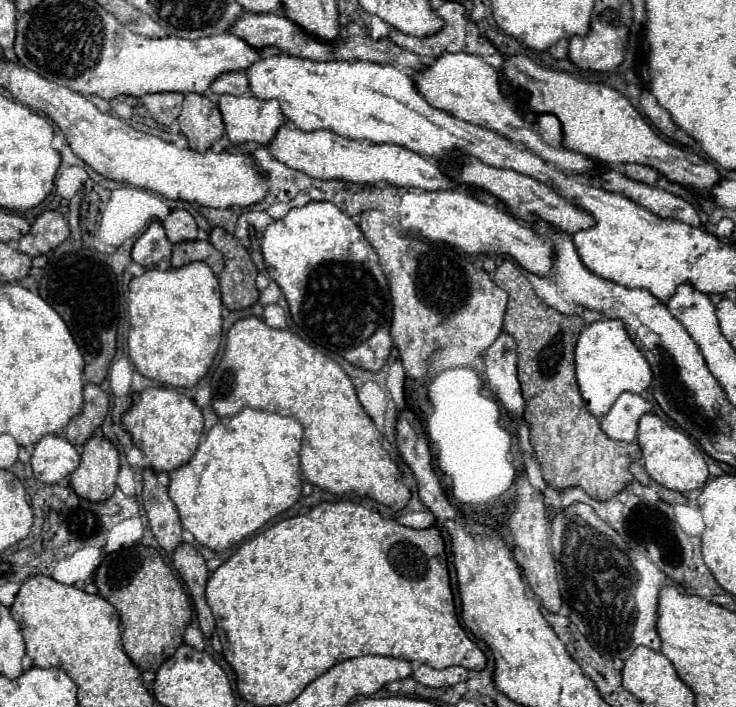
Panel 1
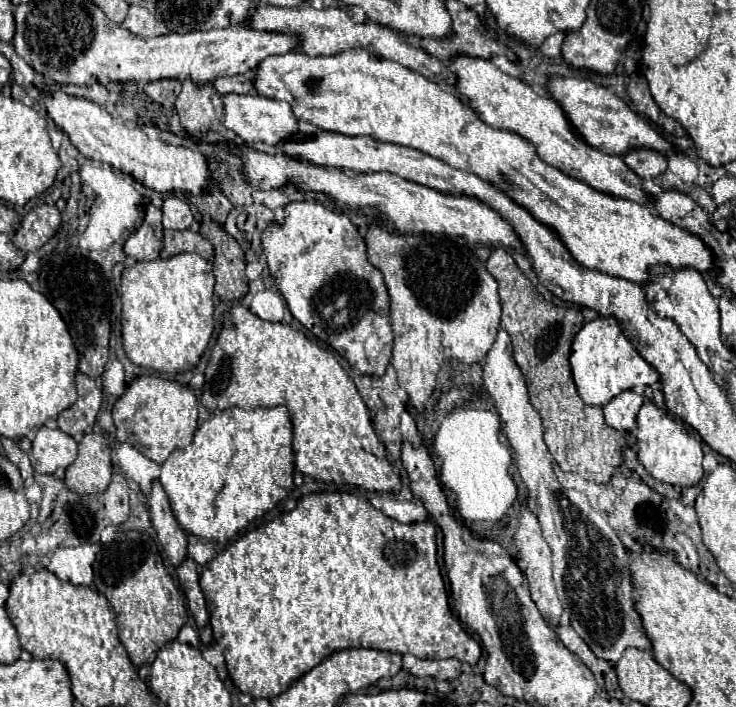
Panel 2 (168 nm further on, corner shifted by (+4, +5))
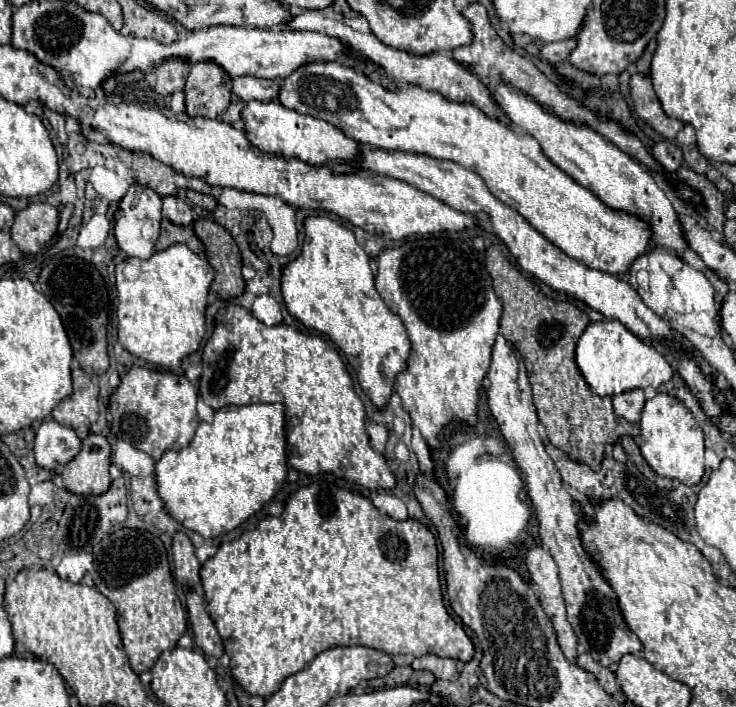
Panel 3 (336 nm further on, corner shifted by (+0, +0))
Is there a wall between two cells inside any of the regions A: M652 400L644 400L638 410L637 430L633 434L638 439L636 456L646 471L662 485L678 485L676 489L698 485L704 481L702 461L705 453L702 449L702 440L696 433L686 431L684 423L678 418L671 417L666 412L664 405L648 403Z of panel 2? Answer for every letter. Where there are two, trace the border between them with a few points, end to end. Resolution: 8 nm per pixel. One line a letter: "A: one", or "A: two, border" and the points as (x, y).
A: one

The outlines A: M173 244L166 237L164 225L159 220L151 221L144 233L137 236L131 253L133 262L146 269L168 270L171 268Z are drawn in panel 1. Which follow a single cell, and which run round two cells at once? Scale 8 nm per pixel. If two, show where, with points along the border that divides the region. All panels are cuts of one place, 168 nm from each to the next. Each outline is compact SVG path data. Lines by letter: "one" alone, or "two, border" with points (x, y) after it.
A: one

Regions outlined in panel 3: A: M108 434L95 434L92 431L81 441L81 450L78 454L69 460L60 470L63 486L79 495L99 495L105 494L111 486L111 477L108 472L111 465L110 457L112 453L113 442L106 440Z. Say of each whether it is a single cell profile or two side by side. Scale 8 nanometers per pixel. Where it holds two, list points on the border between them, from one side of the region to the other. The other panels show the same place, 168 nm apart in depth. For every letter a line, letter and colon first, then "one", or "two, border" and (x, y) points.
A: one

